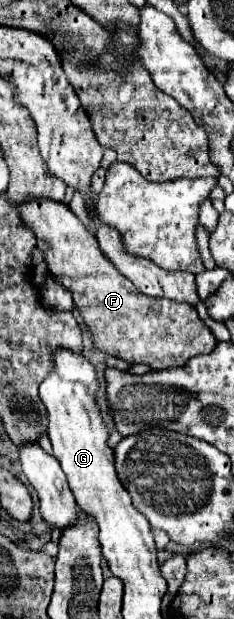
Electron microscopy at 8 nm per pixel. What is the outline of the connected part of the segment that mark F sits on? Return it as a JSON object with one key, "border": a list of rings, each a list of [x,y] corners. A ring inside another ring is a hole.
{"border":[[[31,200],[17,208],[21,218],[35,230],[37,248],[45,254],[49,272],[73,294],[75,308],[81,312],[97,350],[123,358],[129,364],[147,364],[153,370],[183,366],[193,356],[213,352],[217,340],[199,320],[197,310],[189,304],[159,300],[137,292],[131,280],[103,256],[95,234],[65,204]]]}

